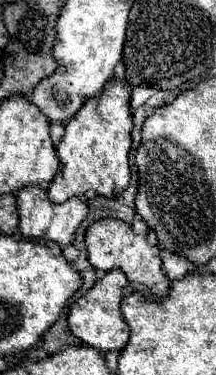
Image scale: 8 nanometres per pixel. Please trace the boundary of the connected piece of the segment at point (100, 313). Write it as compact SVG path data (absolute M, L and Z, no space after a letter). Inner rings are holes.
M120 269L108 271L92 289L88 289L80 299L76 299L70 305L68 313L68 325L70 331L88 347L98 349L100 353L110 353L110 351L122 351L128 343L130 329L122 319L120 313L120 301L122 301L122 291L128 287L128 279Z

